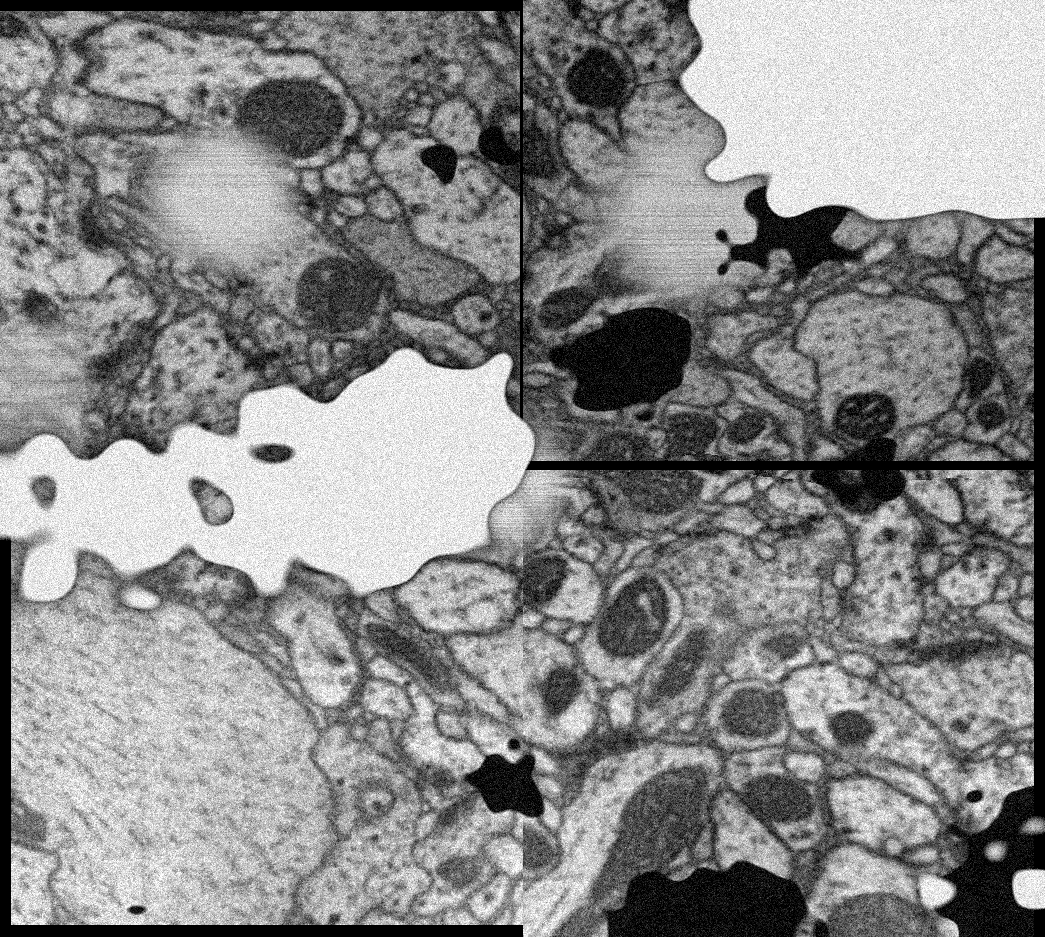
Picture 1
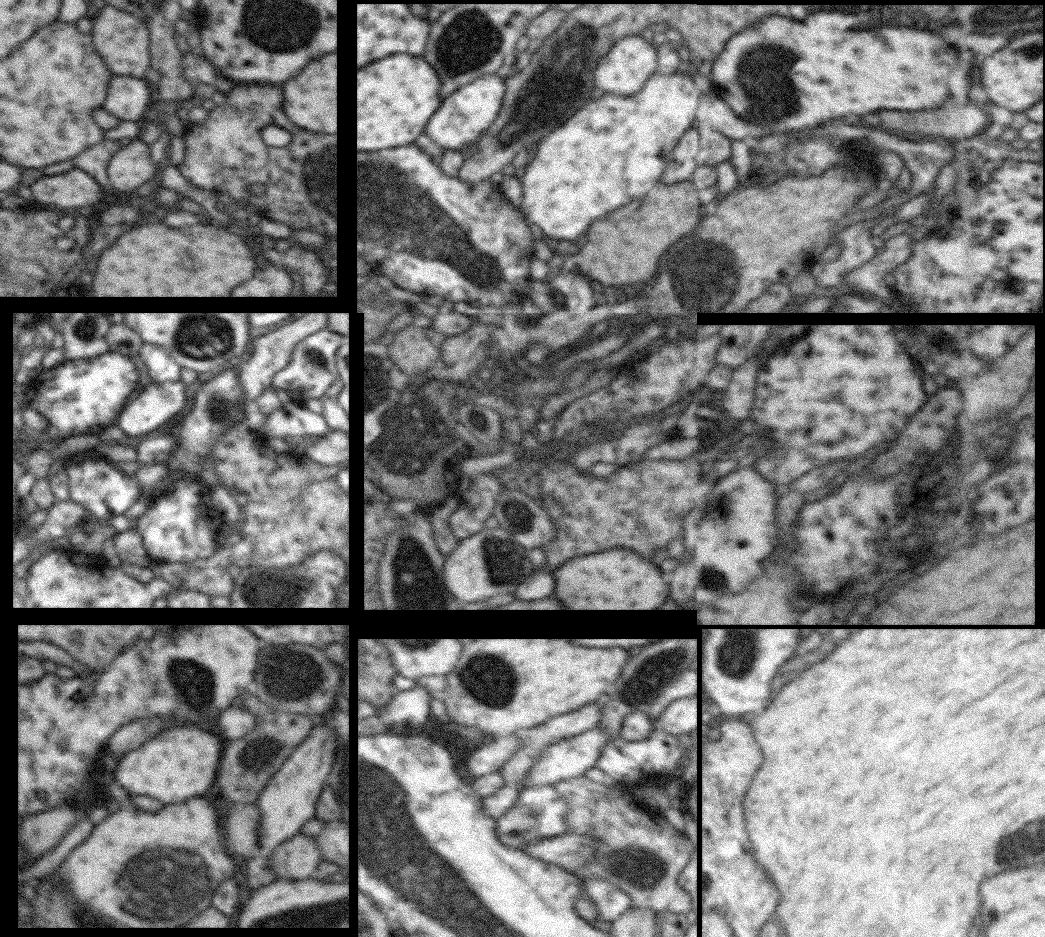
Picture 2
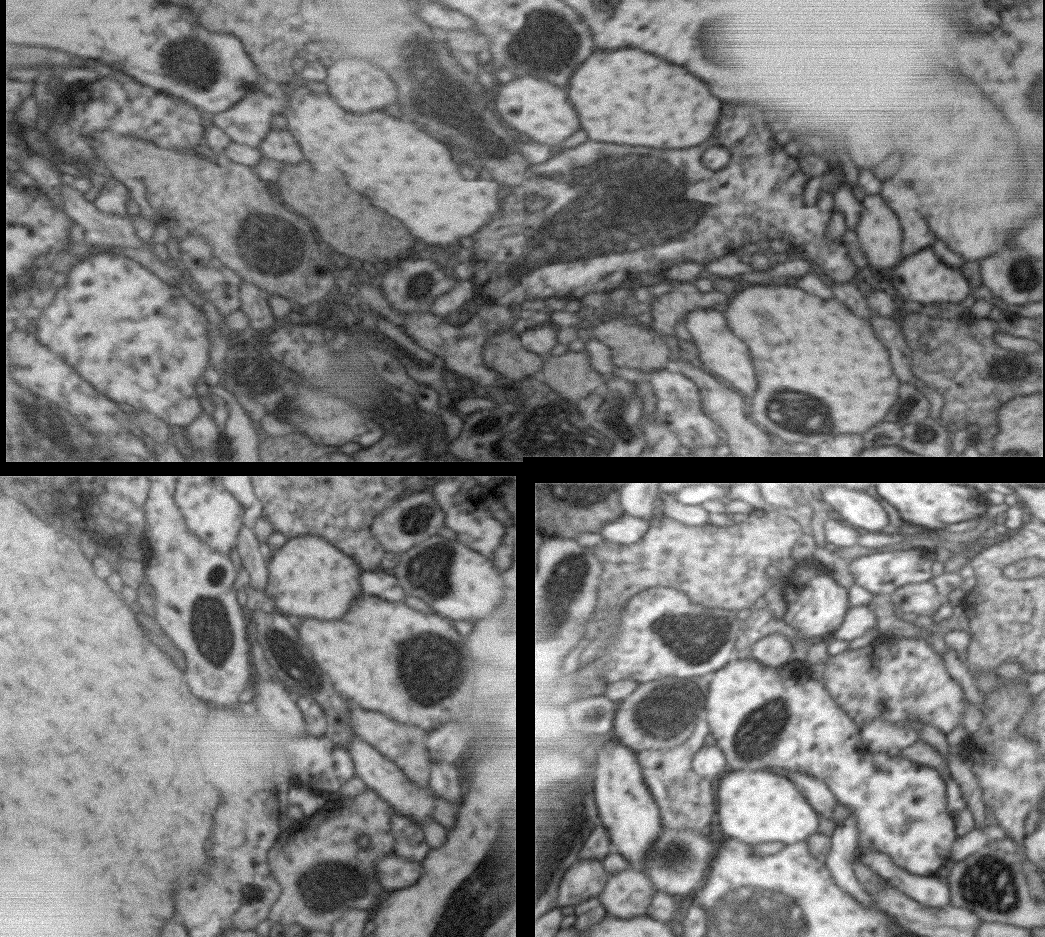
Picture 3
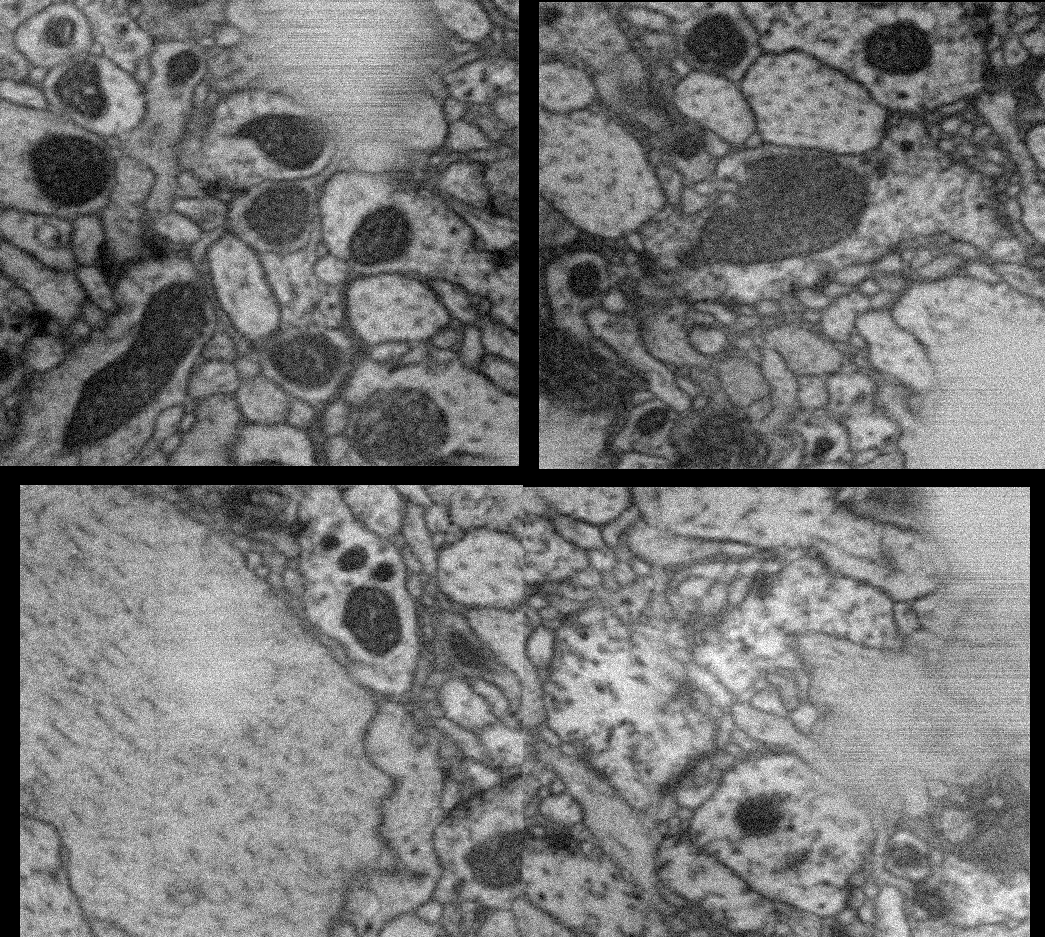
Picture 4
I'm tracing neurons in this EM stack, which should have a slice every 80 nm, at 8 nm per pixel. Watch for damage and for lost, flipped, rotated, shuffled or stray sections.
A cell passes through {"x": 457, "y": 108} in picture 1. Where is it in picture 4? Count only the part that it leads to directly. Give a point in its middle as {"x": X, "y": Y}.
{"x": 559, "y": 85}

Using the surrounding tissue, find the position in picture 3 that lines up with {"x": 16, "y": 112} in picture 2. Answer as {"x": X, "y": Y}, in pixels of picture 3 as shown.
{"x": 969, "y": 173}

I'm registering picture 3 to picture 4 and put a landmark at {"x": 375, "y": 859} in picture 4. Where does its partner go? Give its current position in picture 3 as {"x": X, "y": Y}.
{"x": 214, "y": 876}

